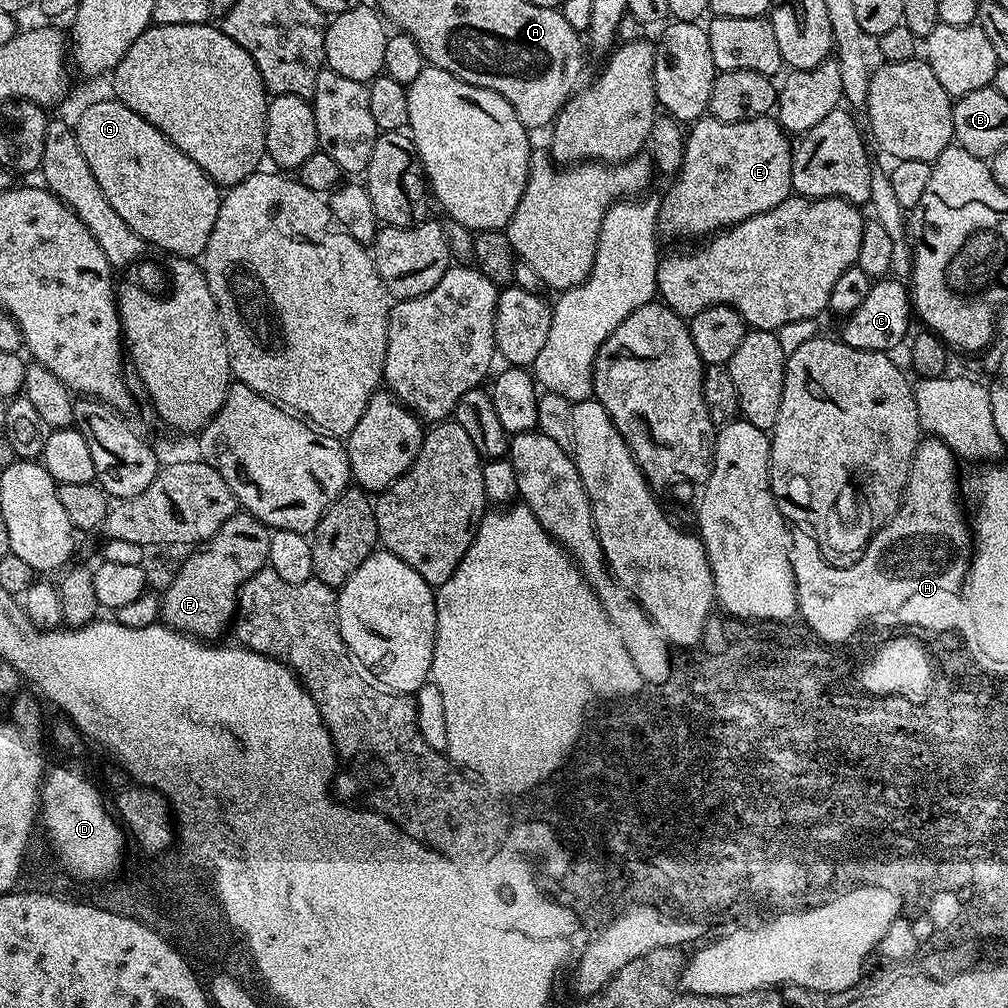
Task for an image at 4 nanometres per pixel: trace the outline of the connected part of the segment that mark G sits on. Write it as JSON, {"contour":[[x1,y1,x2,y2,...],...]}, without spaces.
{"contour":[[96,100,77,120,74,120,74,131,78,138,78,146,82,150,82,158,86,158,94,178,98,178,98,186,102,186,102,194,118,212,119,217,140,235,148,246,161,248,164,252,173,252,176,258,200,258,206,250,206,242,210,242,210,230,214,230,214,222,218,218,218,210,222,199,221,189,213,180,193,162,186,158,162,130,150,126,146,118,134,114,130,106,121,100]]}

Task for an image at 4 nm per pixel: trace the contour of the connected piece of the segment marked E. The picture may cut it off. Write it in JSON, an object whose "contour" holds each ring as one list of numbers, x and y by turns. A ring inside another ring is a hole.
{"contour":[[708,114,695,121,686,132,682,166,671,183,669,183,673,184,669,186,668,193,665,194,664,200,661,199,659,201,660,213,656,219,657,229,659,229,663,235,665,232,668,236,700,236,696,238,708,238,725,228,732,227,734,224,740,224,746,218,754,218,766,210,774,210,774,206,778,206,781,202,787,200,789,196,793,195,792,153,794,151,794,144,793,141,790,142,788,140,791,140,789,133,785,132,784,129,780,127,779,120,773,118,771,115,759,116,753,120,743,120,742,122,722,122,721,120,715,120,712,115]]}

